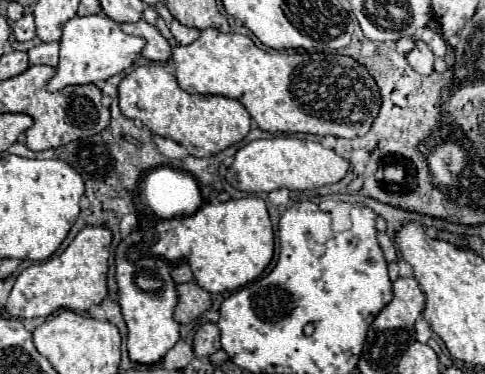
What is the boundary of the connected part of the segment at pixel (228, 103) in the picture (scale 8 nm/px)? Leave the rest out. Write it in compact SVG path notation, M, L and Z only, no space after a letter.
M159 64L137 66L121 80L119 108L123 116L143 122L143 126L147 126L153 134L179 142L191 156L219 154L241 142L251 128L251 116L237 100L225 96L207 98L201 94L187 94L177 84L177 78Z

